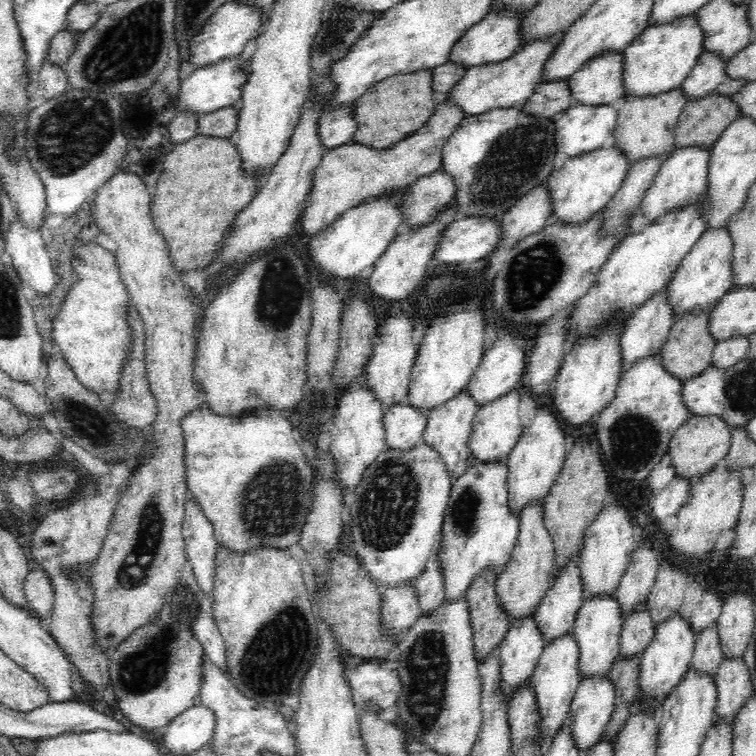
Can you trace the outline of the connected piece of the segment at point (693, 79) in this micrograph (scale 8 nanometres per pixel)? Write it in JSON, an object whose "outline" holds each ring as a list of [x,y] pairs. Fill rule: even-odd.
{"outline":[[[704,51],[690,76],[680,85],[684,89],[686,100],[705,95],[710,91],[720,91],[733,95],[747,82],[745,78],[728,75],[726,64],[729,60],[716,51]]]}

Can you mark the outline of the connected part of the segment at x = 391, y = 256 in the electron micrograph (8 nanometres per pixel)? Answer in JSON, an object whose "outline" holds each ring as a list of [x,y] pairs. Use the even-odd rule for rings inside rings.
{"outline":[[[452,199],[443,209],[435,212],[434,222],[422,224],[422,226],[411,226],[394,239],[387,246],[384,254],[373,264],[372,272],[368,277],[367,292],[374,298],[384,301],[401,301],[408,298],[414,292],[420,280],[426,275],[428,264],[434,260],[434,252],[440,246],[440,240],[445,236],[449,227],[456,223],[462,214],[457,200]]]}

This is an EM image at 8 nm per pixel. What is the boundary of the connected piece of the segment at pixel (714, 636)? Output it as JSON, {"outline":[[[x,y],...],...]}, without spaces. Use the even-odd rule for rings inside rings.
{"outline":[[[717,623],[706,625],[697,633],[691,661],[692,666],[701,672],[713,674],[716,679],[722,658],[724,658],[724,652]]]}

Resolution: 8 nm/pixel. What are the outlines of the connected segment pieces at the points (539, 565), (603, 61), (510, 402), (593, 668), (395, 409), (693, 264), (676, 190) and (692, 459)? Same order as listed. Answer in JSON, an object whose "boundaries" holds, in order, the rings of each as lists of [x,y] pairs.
{"boundaries":[[[[530,499],[520,510],[518,538],[510,551],[510,558],[499,572],[496,580],[496,593],[510,613],[510,620],[536,612],[540,599],[550,586],[554,568],[554,539],[544,522],[543,499]]],[[[606,49],[586,59],[568,79],[576,103],[595,105],[614,102],[626,94],[624,52]]],[[[516,387],[498,395],[491,401],[478,405],[473,418],[473,434],[469,443],[469,451],[476,455],[477,461],[497,461],[508,458],[514,443],[522,436],[522,422],[520,421],[520,392]]],[[[600,591],[584,598],[573,622],[573,631],[581,651],[581,678],[609,676],[610,668],[621,652],[622,625],[622,605],[616,591]]],[[[400,401],[387,406],[384,411],[386,446],[402,450],[413,447],[423,437],[430,414],[428,407]]],[[[727,226],[708,228],[702,237],[679,262],[678,268],[667,285],[674,315],[678,318],[686,311],[715,306],[734,287],[732,278],[732,255],[734,242]]],[[[702,143],[672,149],[670,157],[662,164],[656,179],[642,200],[643,208],[640,210],[643,215],[642,222],[654,222],[666,211],[680,208],[684,204],[694,204],[698,196],[708,188],[710,158],[711,148]]],[[[720,414],[690,415],[674,430],[674,436],[669,443],[668,454],[674,474],[695,480],[707,470],[722,462],[731,447],[731,426]]]]}

